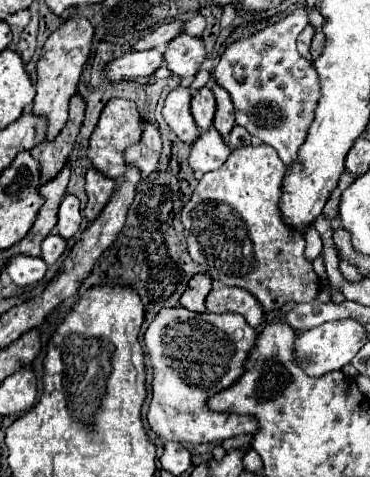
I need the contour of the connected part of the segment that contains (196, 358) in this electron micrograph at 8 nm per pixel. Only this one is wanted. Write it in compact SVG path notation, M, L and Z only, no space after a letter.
M181 305L175 309L161 309L155 319L151 321L149 329L145 331L145 347L153 365L153 381L151 381L151 405L147 413L147 421L151 431L161 443L167 441L179 441L179 443L221 443L223 439L235 437L239 433L255 433L257 423L251 417L235 415L235 413L215 413L207 409L205 401L209 395L227 389L241 373L243 373L243 361L247 353L253 349L257 331L239 317L239 313L191 313L189 309L183 309Z

